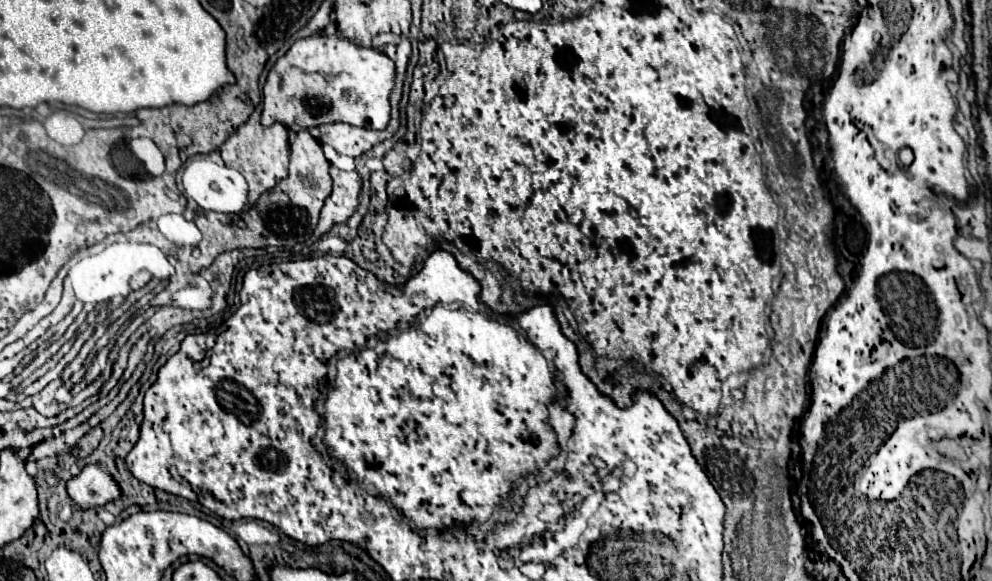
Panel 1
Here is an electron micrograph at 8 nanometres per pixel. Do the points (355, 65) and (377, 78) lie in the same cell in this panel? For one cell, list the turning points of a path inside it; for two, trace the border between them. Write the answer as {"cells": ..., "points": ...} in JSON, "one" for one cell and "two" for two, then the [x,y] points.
{"cells":"one","points":[[366,68]]}

